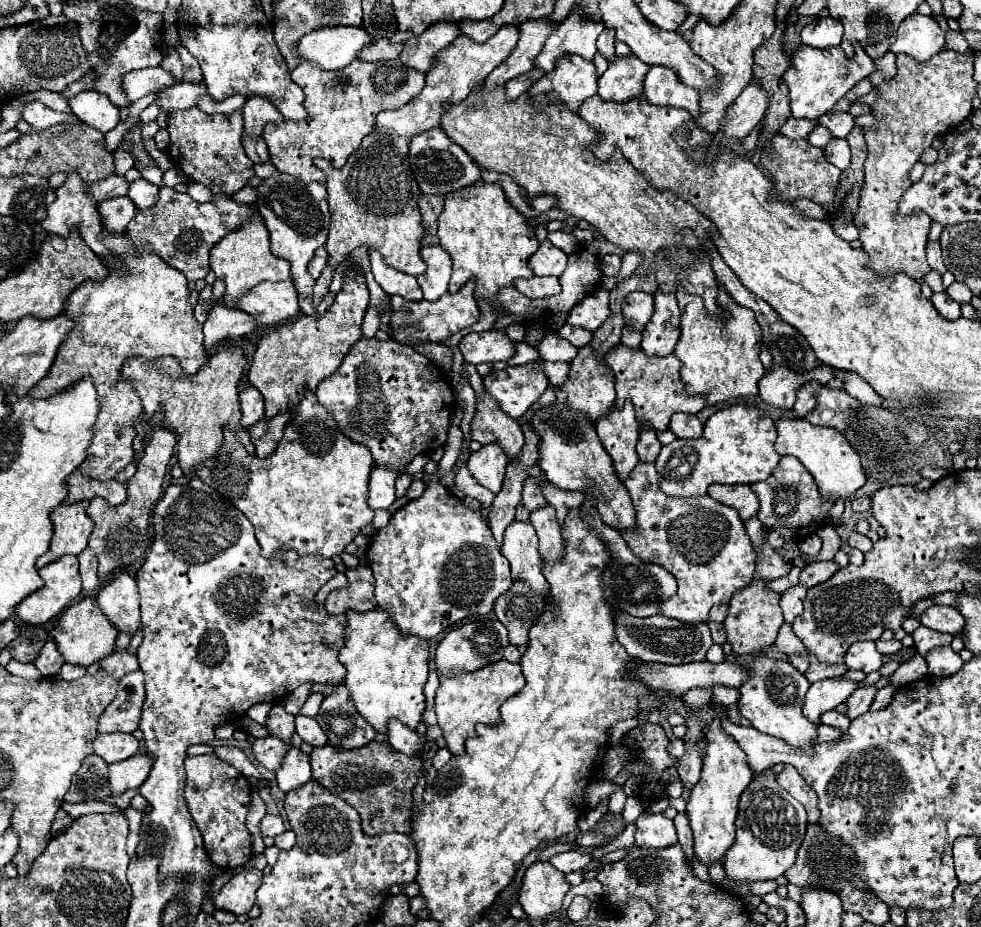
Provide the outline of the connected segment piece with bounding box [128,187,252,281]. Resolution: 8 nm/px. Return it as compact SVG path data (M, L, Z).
M162 187L158 203L148 211L138 209L128 225L128 235L136 247L144 247L160 255L170 267L182 271L188 281L204 279L208 273L208 253L220 237L248 223L252 209L246 203L236 203L228 195L214 195L208 203L196 203L188 193Z

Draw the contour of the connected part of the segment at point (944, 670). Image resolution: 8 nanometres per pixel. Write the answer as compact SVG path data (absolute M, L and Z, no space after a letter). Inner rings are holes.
M934 647L926 655L926 663L928 663L928 673L936 677L948 677L960 671L964 661L960 659L958 653L952 651L952 647Z

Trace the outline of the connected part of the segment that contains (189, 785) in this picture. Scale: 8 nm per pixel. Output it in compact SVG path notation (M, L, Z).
M214 753L200 757L186 757L186 789L184 799L188 811L194 817L202 837L204 847L212 863L220 869L236 869L252 859L252 837L246 829L246 815L250 805L252 785L236 767L218 759Z

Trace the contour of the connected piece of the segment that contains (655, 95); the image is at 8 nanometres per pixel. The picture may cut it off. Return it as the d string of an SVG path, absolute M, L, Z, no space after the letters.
M652 65L644 79L644 95L652 105L670 105L686 109L694 119L700 117L700 95L692 87L684 87L676 73L668 67Z

